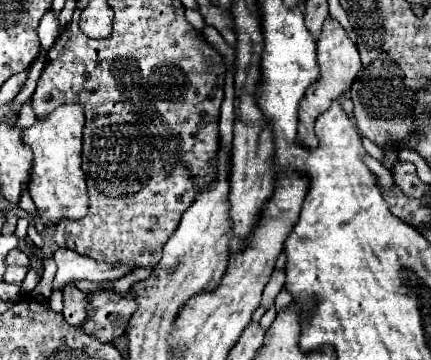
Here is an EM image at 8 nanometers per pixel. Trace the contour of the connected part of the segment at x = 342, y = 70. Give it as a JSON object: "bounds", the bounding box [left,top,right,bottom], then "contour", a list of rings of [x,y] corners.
{"bounds":[296,17,362,149],"contour":[[[328,17],[324,21],[324,27],[322,27],[322,35],[318,39],[318,49],[316,49],[316,63],[320,67],[320,75],[316,79],[316,83],[312,83],[304,95],[304,99],[300,101],[300,107],[298,107],[298,139],[296,143],[300,143],[302,147],[308,147],[308,149],[316,149],[318,147],[318,139],[314,135],[314,121],[316,117],[328,109],[332,105],[332,101],[340,99],[354,83],[360,67],[362,67],[362,61],[360,61],[360,55],[358,55],[358,49],[352,45],[352,41],[348,39],[346,31],[340,27],[340,23],[336,23],[332,17]]]}

